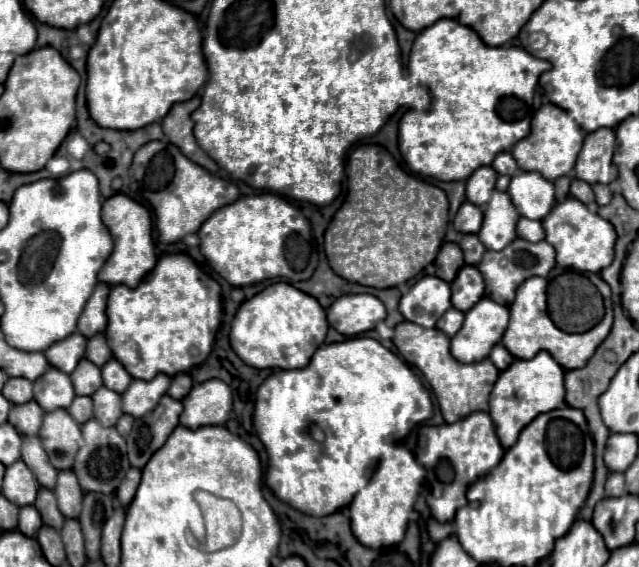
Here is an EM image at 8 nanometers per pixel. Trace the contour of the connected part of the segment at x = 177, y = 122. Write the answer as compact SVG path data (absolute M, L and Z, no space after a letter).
M198 95L188 99L188 101L176 103L168 111L168 115L162 119L162 129L164 129L164 135L170 139L170 143L178 145L182 149L182 153L186 153L186 157L190 157L194 163L202 165L210 173L216 173L218 165L198 147L198 143L196 143L196 139L192 135L194 123L190 121L190 113L194 109L198 109L198 105L200 105Z

